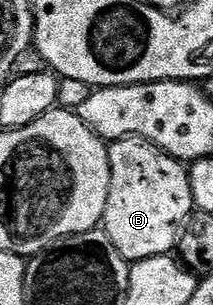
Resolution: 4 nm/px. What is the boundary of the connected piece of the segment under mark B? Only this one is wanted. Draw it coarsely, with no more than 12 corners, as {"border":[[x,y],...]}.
{"border":[[114,141],[101,228],[128,262],[174,253],[195,208],[188,169]]}

